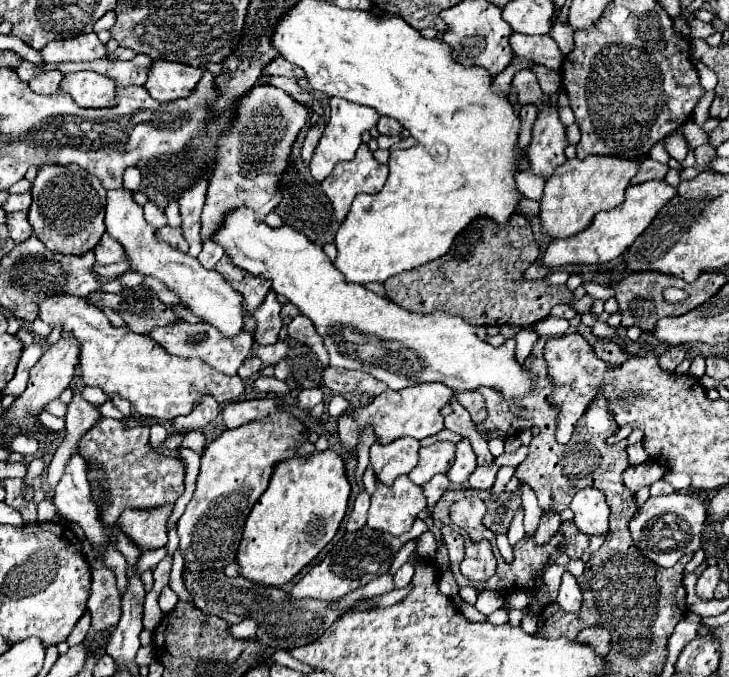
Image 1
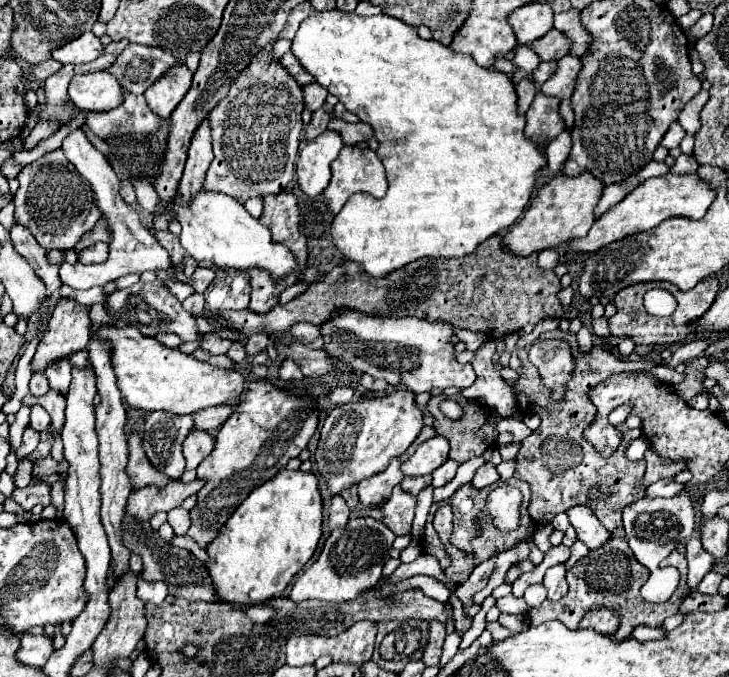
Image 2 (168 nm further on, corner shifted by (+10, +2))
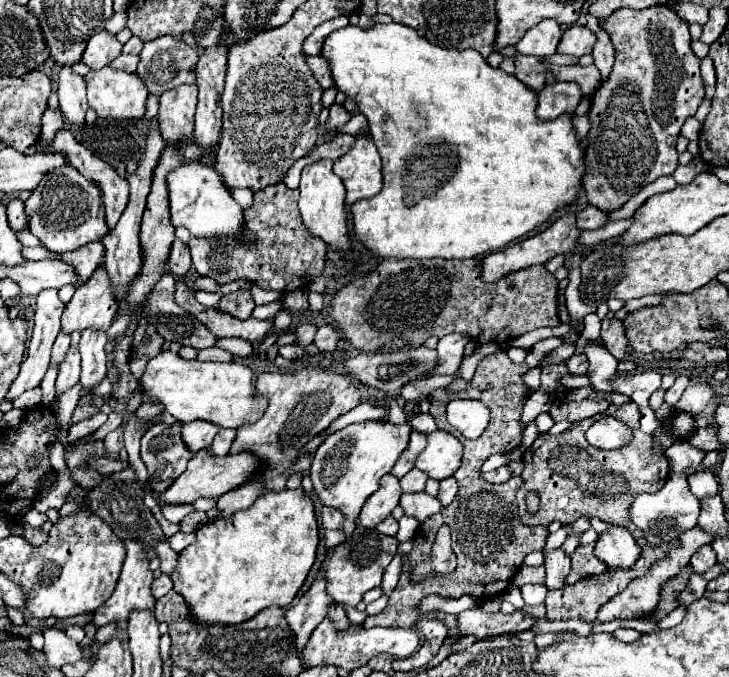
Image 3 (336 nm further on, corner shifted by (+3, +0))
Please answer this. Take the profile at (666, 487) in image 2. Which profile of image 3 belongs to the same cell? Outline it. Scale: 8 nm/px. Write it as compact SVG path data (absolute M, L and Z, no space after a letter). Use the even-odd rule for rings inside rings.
M675 442L665 450L665 456L669 460L671 472L685 476L689 476L687 472L695 472L703 460L703 454L699 454L699 450L693 448L689 442Z

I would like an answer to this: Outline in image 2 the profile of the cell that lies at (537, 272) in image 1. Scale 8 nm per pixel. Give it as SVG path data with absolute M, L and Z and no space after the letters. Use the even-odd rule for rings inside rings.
M544 250L542 254L538 254L538 266L542 270L554 270L554 266L558 264L558 254L556 250Z

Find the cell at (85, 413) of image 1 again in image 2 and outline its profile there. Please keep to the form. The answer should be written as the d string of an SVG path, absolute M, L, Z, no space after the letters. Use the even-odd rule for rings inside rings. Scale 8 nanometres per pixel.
M62 358L54 364L50 364L46 368L46 376L48 376L48 382L50 382L50 388L66 394L68 392L68 386L70 386L70 370L72 370L72 364L68 358Z

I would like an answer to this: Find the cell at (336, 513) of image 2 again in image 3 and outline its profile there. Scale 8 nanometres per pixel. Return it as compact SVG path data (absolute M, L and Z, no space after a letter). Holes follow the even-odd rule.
M323 508L321 510L321 522L327 530L333 528L341 528L345 522L345 514L341 514L341 510L333 510L333 508Z

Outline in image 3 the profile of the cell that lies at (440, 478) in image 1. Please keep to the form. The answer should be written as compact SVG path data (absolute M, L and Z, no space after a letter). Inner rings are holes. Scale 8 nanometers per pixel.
M413 468L401 478L401 488L403 488L403 492L423 492L425 482L427 482L427 474Z

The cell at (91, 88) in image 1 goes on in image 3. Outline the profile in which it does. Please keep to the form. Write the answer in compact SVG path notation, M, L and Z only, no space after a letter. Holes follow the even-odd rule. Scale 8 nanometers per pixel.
M101 68L97 72L89 72L85 80L87 100L97 116L129 120L145 114L145 100L149 92L135 74Z

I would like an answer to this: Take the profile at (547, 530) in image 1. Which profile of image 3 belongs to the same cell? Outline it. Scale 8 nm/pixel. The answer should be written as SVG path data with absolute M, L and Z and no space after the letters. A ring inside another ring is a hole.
M523 566L513 582L511 582L515 588L521 588L523 584L545 584L545 566L537 566L537 568L527 568Z

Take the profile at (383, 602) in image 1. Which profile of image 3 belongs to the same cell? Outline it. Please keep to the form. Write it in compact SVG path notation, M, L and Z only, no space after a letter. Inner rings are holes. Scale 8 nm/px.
M511 586L504 592L503 599L513 604L516 610L522 610L525 605L520 589Z

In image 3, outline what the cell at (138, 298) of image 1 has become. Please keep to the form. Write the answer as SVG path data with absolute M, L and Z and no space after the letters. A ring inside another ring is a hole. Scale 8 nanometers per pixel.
M167 272L161 276L161 280L153 286L153 290L145 296L145 300L139 306L139 314L141 320L145 322L155 322L157 326L161 326L161 336L169 342L179 342L183 346L193 346L193 348L211 348L215 346L215 334L211 334L211 330L207 326L203 326L197 318L193 318L193 314L181 310L181 306L177 306L175 302L175 278Z

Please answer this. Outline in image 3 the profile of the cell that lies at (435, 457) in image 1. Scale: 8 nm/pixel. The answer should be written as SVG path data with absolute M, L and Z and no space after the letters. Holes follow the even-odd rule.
M435 430L427 436L427 448L417 456L415 468L429 474L429 478L443 480L455 474L461 466L463 444L445 430Z

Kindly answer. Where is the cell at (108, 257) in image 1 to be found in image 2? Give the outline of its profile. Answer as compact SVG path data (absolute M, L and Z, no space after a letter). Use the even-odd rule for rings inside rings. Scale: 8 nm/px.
M96 242L84 250L78 252L78 262L82 264L100 264L104 262L108 256L108 244L102 244L102 242Z

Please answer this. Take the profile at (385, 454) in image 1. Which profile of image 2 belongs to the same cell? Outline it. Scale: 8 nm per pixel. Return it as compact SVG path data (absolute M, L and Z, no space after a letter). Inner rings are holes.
M394 458L390 460L390 464L386 466L386 470L370 480L362 480L362 484L358 484L358 496L362 506L366 508L378 508L382 502L386 502L386 498L390 498L392 488L396 484L400 484L400 480L404 478L402 470L400 470L400 460Z

